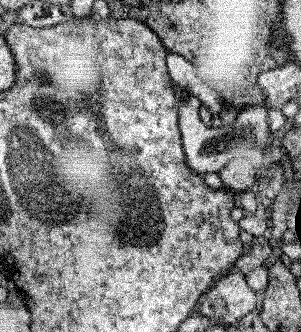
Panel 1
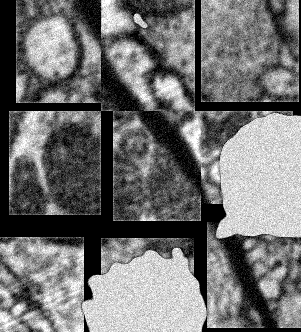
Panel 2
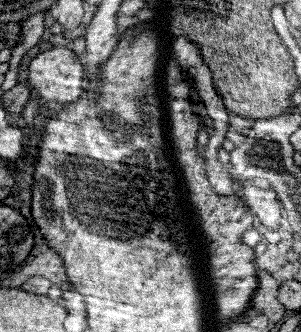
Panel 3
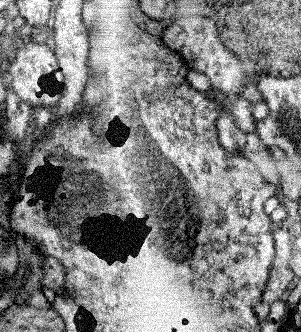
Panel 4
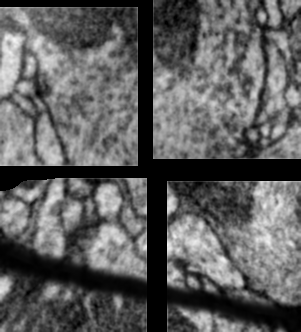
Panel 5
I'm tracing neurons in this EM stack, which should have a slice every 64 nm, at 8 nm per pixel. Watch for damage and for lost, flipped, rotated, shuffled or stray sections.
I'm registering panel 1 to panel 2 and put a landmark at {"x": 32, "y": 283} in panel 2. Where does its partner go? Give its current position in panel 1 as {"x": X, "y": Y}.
{"x": 19, "y": 265}

